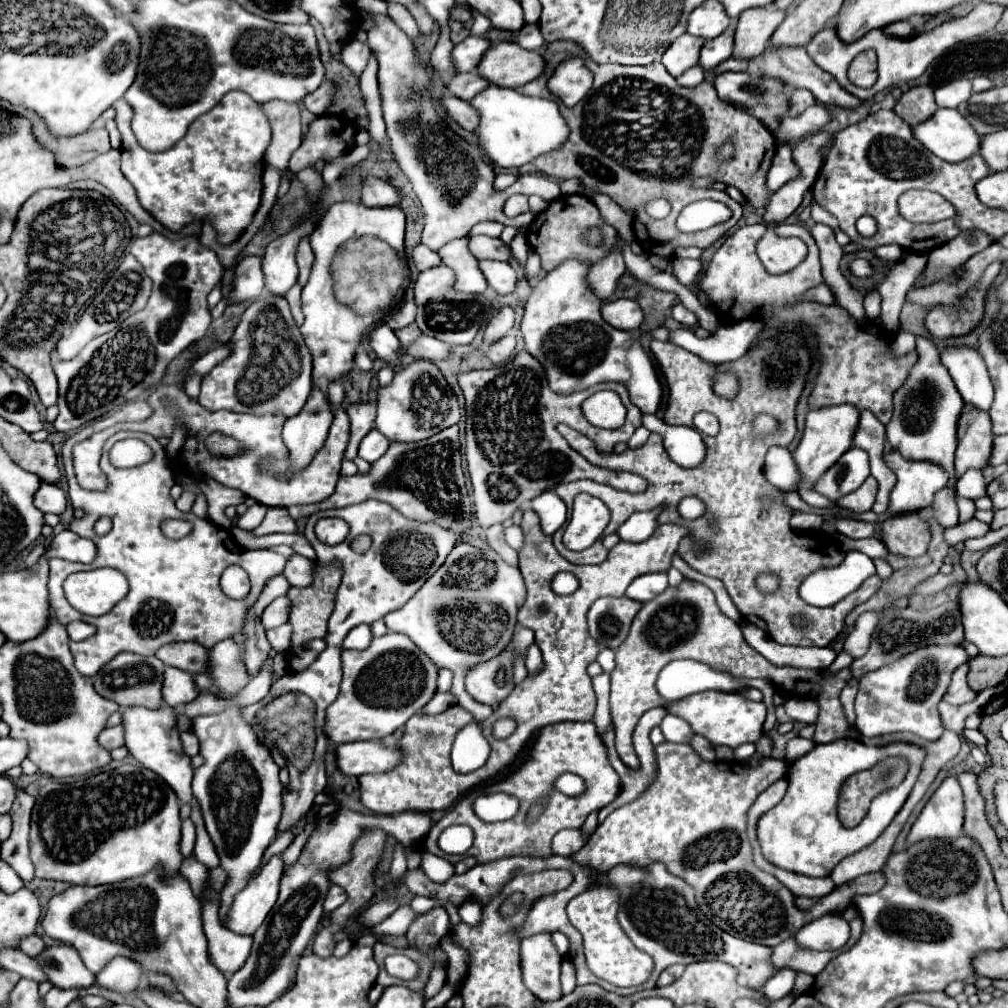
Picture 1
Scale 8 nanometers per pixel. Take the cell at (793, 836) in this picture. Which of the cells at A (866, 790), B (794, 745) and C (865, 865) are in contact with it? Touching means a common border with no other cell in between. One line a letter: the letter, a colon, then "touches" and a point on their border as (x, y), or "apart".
A: touches (875, 796)
B: touches (803, 754)
C: touches (867, 844)

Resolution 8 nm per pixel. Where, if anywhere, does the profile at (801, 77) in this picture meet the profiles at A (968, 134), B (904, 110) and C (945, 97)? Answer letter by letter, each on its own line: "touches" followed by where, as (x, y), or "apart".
A: apart
B: apart
C: apart

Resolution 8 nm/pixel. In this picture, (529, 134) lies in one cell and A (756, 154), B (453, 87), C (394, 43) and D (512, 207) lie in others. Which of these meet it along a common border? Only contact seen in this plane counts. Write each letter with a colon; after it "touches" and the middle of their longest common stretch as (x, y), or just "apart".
A: touches (563, 144)
B: touches (479, 92)
C: touches (485, 156)
D: apart

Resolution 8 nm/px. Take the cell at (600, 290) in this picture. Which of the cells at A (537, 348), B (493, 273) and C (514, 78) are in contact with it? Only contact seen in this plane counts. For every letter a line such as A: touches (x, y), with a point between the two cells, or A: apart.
A: touches (588, 285)
B: apart
C: apart

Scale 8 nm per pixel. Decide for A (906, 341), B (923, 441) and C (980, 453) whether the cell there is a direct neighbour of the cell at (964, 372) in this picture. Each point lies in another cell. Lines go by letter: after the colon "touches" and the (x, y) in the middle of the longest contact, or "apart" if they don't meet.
A: apart
B: touches (951, 377)
C: touches (975, 406)

